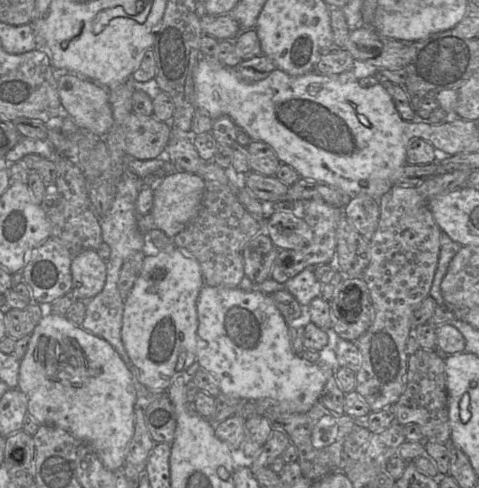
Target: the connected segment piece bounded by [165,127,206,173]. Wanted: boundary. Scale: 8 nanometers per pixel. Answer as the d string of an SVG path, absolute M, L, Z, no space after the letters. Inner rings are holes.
M172 127L170 141L165 149L165 157L179 169L188 173L197 173L206 162L198 154L192 142L193 133L185 133Z

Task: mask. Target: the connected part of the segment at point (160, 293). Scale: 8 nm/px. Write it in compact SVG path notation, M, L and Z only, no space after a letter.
M178 248L144 258L140 274L124 302L121 338L138 370L138 380L153 391L166 391L179 372L197 358L197 299L205 285L200 265Z

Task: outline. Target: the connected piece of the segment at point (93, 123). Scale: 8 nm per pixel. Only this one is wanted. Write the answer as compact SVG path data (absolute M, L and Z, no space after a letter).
M65 74L58 81L58 90L64 109L79 128L89 129L97 135L105 135L113 125L113 111L109 100L109 90L100 84L100 82Z

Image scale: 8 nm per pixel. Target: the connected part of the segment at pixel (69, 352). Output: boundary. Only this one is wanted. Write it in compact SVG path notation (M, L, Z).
M54 314L45 315L33 330L27 351L20 361L17 388L26 395L28 399L28 414L31 415L40 426L53 425L62 428L78 440L88 444L96 453L103 466L109 471L115 472L124 466L125 457L127 454L127 446L134 435L136 390L133 385L130 370L127 368L120 355L106 340L93 335L92 333L83 329L81 326L73 324L66 318L66 316L59 316Z

